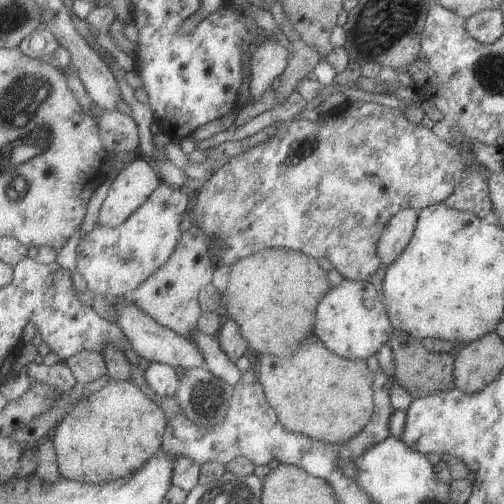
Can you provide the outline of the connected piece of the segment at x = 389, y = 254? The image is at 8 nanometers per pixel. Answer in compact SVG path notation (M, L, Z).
M408 207L389 222L378 244L380 258L384 264L391 265L410 246L419 218L420 212Z

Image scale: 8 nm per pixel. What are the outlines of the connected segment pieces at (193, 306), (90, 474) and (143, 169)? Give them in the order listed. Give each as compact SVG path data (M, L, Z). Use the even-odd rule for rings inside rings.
M196 223L184 232L178 248L171 259L155 272L142 286L124 297L134 301L137 307L154 318L162 326L174 329L178 334L192 340L192 334L201 331L198 328L202 316L200 293L213 282L216 266L206 243L205 232Z
M110 379L99 392L81 399L70 413L54 428L52 436L58 456L59 473L69 481L81 483L109 483L138 472L164 444L169 420L157 400L151 400L150 392L142 381L115 381Z
M134 156L134 161L129 163L115 177L110 190L100 210L99 222L109 228L117 228L123 225L149 198L155 190L162 186L163 181L154 163L150 160L142 160L143 156Z

